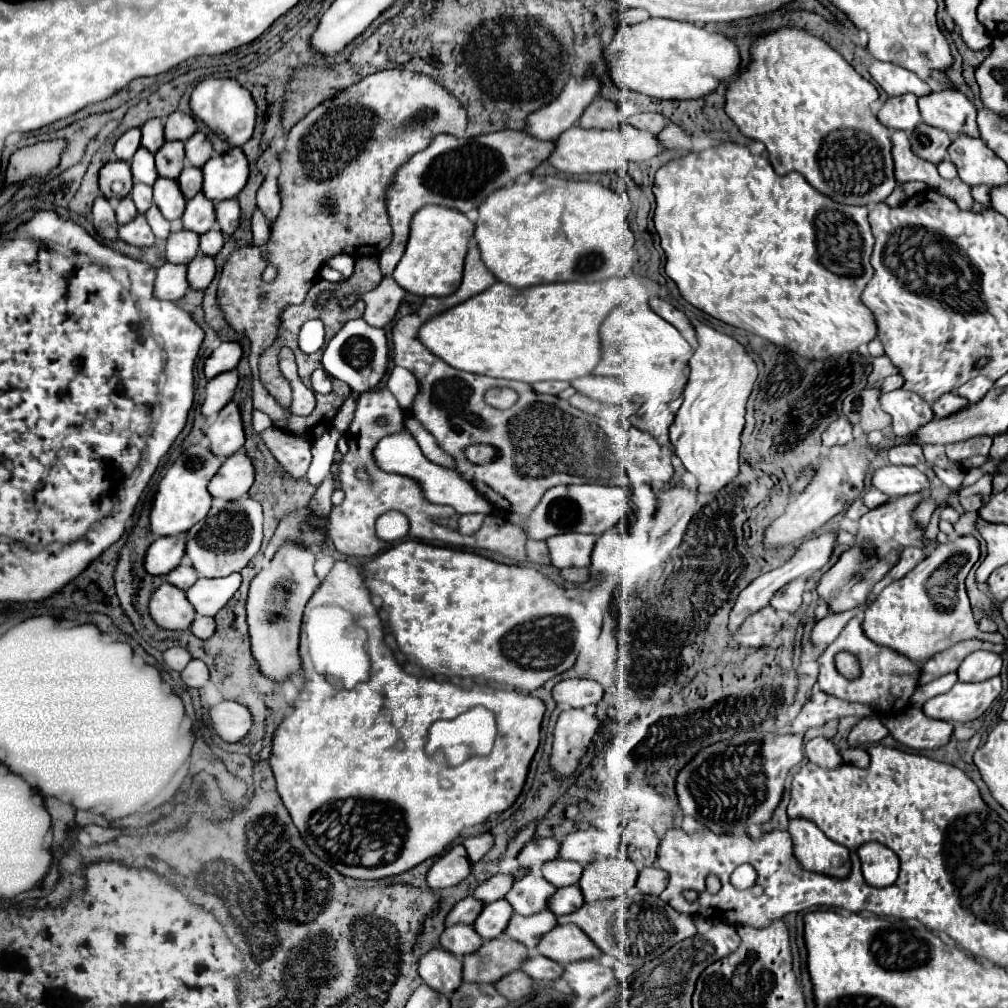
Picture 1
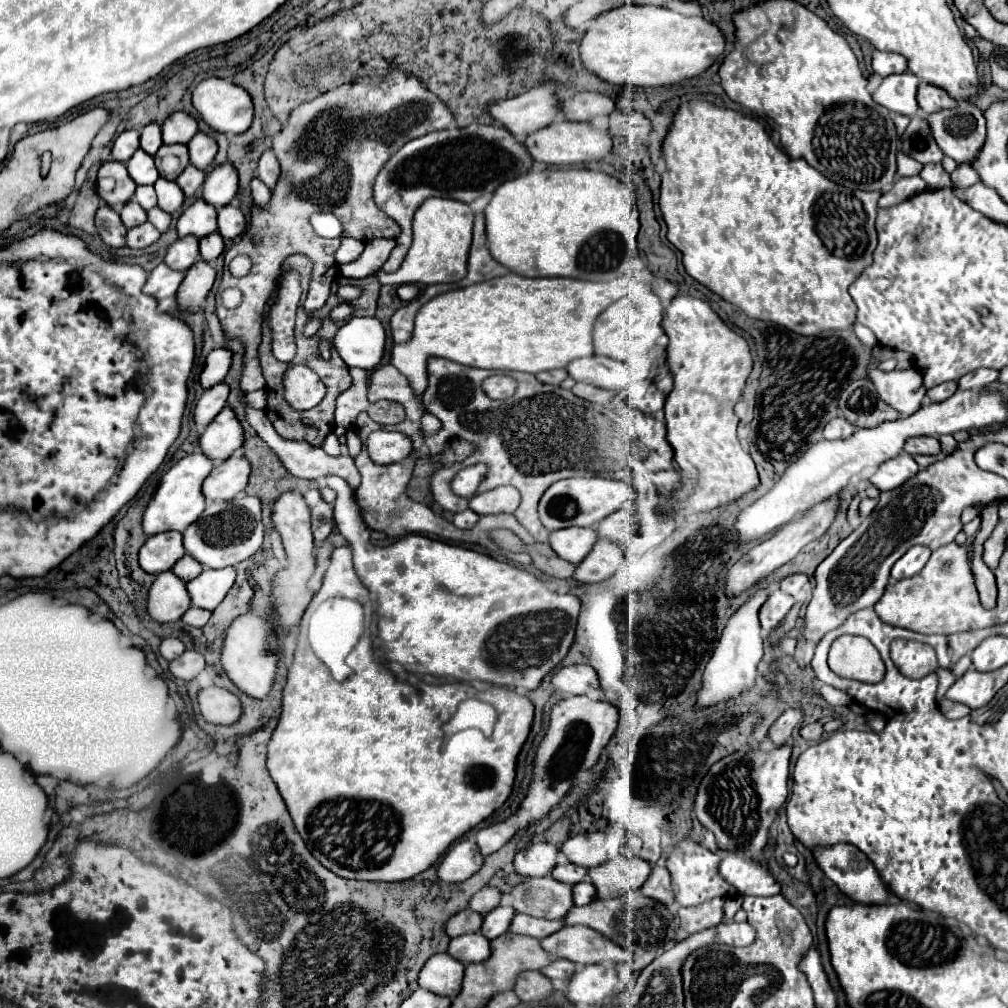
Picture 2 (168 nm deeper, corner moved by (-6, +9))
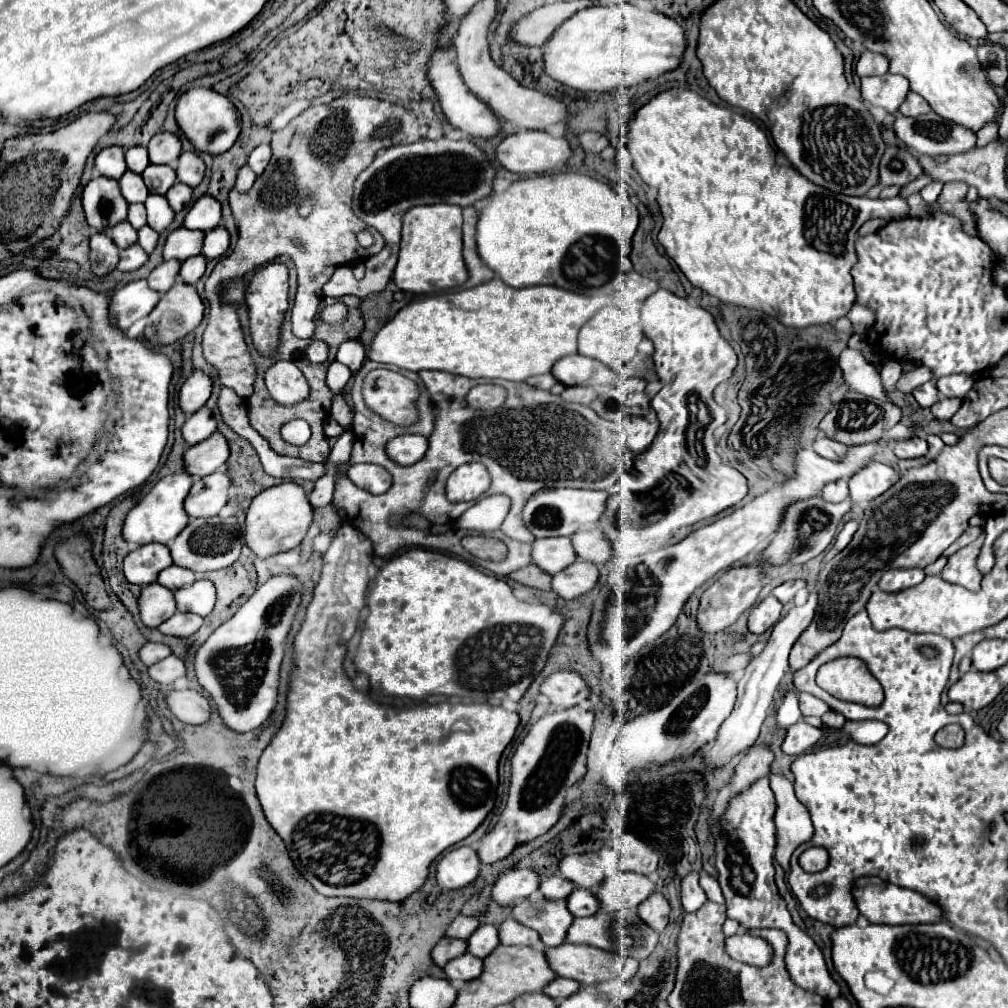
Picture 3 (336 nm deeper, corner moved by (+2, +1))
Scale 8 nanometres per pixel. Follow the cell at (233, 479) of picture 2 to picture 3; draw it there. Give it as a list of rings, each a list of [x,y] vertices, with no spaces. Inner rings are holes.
[[[217,470],[211,476],[197,478],[193,482],[189,496],[185,498],[187,514],[193,518],[217,516],[219,510],[229,500],[229,488],[231,488],[231,478],[227,476],[225,470]]]

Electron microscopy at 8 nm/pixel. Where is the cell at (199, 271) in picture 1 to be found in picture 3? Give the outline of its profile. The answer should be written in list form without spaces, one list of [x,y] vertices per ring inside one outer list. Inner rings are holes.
[[[177,280],[171,290],[163,294],[155,310],[147,316],[143,338],[155,350],[165,344],[173,344],[199,326],[203,312],[205,304],[197,288]]]

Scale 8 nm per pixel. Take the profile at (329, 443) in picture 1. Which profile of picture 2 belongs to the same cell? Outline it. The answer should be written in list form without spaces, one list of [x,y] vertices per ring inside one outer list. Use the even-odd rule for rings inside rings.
[[[321,478],[317,480],[319,484],[325,484],[329,488],[333,488],[337,492],[337,498],[333,502],[333,518],[335,518],[335,526],[339,528],[339,532],[345,536],[345,540],[349,542],[351,550],[353,550],[353,562],[355,562],[355,572],[361,578],[361,582],[369,588],[371,595],[377,603],[377,636],[381,638],[381,648],[385,652],[385,658],[389,662],[399,662],[403,664],[411,674],[433,674],[433,676],[449,676],[455,680],[463,680],[463,682],[471,682],[471,680],[479,680],[479,682],[489,682],[495,686],[509,686],[509,688],[523,688],[523,690],[535,690],[539,686],[539,682],[543,680],[543,676],[547,672],[551,672],[569,652],[571,642],[575,638],[575,624],[577,624],[577,616],[579,616],[579,600],[575,596],[559,596],[557,592],[551,592],[543,586],[541,580],[537,580],[533,574],[529,574],[523,568],[515,568],[511,564],[505,562],[497,562],[485,554],[473,552],[461,546],[453,546],[453,544],[445,544],[445,542],[437,542],[437,540],[429,540],[427,536],[421,534],[409,534],[399,538],[395,544],[387,546],[387,548],[379,548],[373,546],[369,542],[369,532],[365,522],[361,520],[357,502],[355,502],[355,490],[351,490],[351,486],[343,480],[343,478]]]

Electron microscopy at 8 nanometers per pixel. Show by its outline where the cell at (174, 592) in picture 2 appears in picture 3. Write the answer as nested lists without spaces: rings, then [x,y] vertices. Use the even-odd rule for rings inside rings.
[[[157,582],[145,584],[139,596],[139,612],[145,626],[157,628],[177,612],[173,592]]]

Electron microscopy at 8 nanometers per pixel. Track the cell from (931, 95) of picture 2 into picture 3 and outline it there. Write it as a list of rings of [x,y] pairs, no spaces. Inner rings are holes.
[[[909,92],[907,94],[907,100],[899,108],[899,112],[903,116],[919,116],[919,114],[925,114],[929,110],[931,110],[931,106],[927,106],[927,102],[919,94],[915,94],[915,92]]]

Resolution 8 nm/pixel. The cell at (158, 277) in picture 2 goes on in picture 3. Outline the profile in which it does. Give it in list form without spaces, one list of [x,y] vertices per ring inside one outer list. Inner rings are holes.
[[[137,280],[113,294],[109,312],[117,320],[117,326],[121,330],[127,330],[135,320],[151,314],[159,298],[161,296],[157,294],[157,290],[149,290],[147,280]]]

